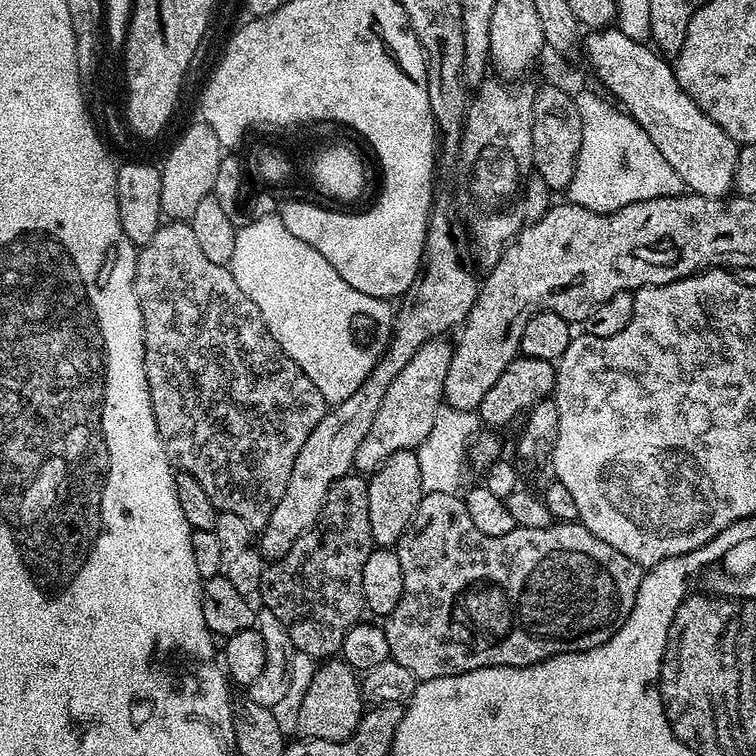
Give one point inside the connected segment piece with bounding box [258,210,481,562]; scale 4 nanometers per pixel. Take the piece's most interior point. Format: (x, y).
(445, 289)

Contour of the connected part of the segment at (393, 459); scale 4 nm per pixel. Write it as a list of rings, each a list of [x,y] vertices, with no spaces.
[[[402,450],[390,454],[390,458],[386,458],[384,465],[371,473],[368,480],[368,517],[373,545],[396,545],[410,526],[424,494],[417,453],[413,450]]]

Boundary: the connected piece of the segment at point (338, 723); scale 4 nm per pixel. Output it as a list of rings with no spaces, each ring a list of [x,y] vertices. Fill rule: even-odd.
[[[328,658],[317,667],[302,704],[298,707],[296,732],[305,740],[348,740],[365,711],[366,697],[361,677],[343,659]]]

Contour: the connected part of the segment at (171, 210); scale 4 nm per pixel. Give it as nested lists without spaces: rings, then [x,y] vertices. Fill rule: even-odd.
[[[203,122],[192,124],[176,140],[176,145],[168,152],[160,168],[162,178],[162,213],[169,221],[191,221],[198,202],[212,195],[214,178],[218,178],[218,162],[222,149],[218,134]]]

